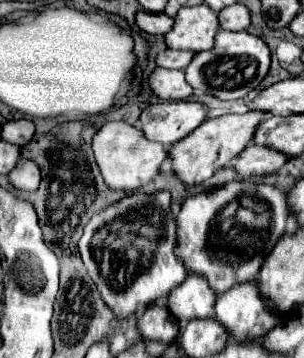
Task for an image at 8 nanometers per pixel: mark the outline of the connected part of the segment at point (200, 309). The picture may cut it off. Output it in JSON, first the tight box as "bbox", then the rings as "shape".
{"bbox":[167,272,217,324],"shape":[[[191,272],[185,282],[169,294],[167,308],[181,324],[185,324],[193,318],[211,318],[215,300],[217,294],[205,284],[205,276],[193,276]]]}

